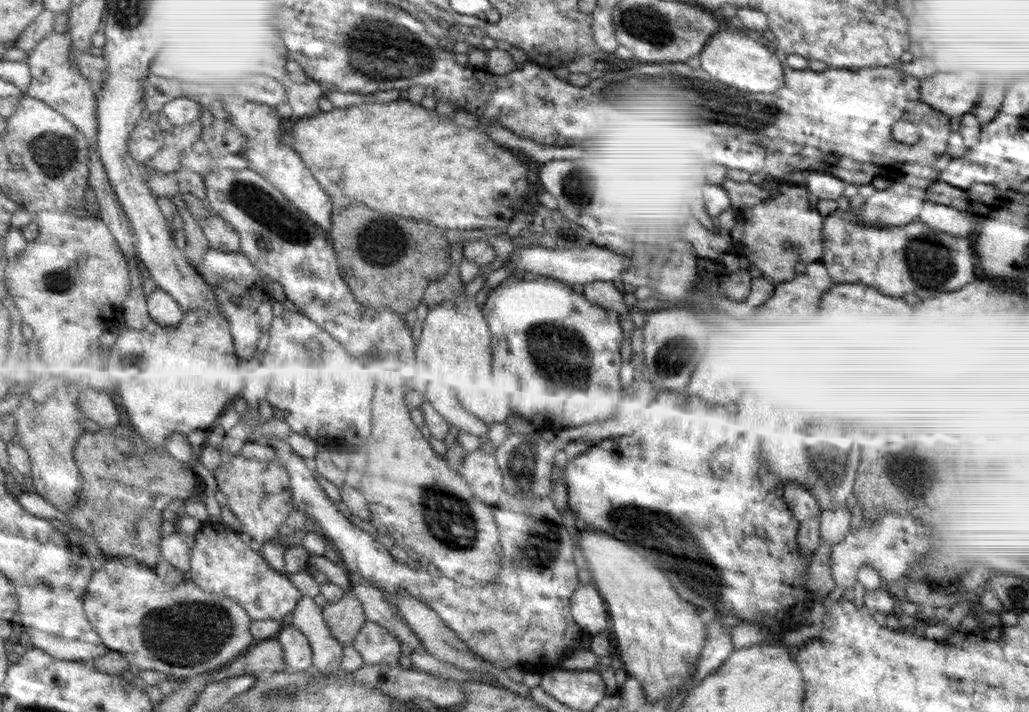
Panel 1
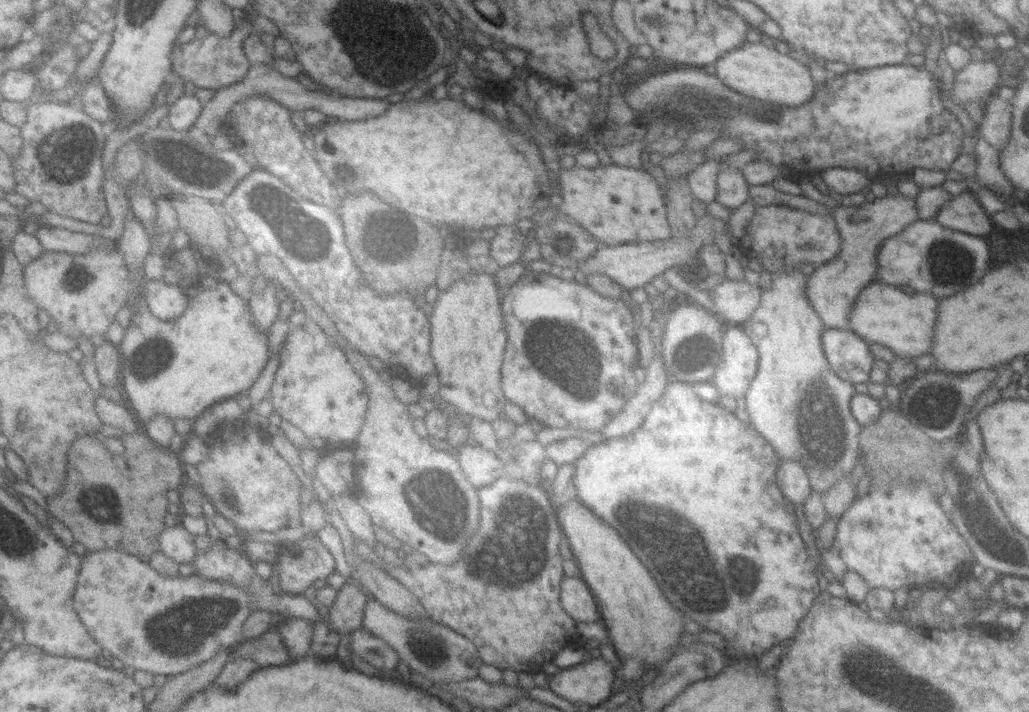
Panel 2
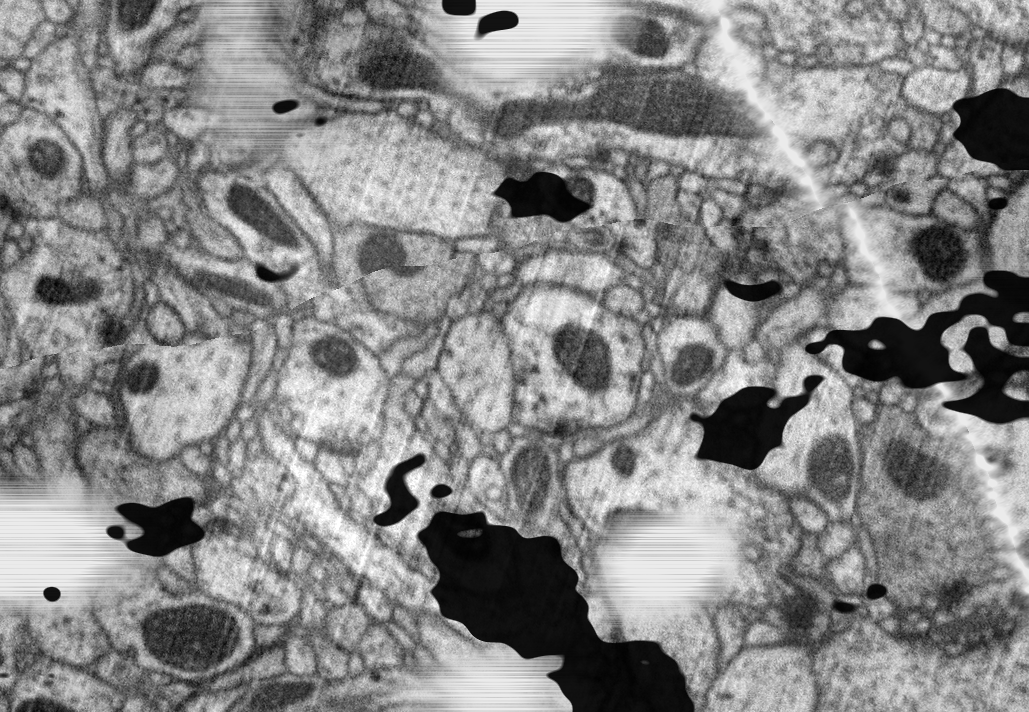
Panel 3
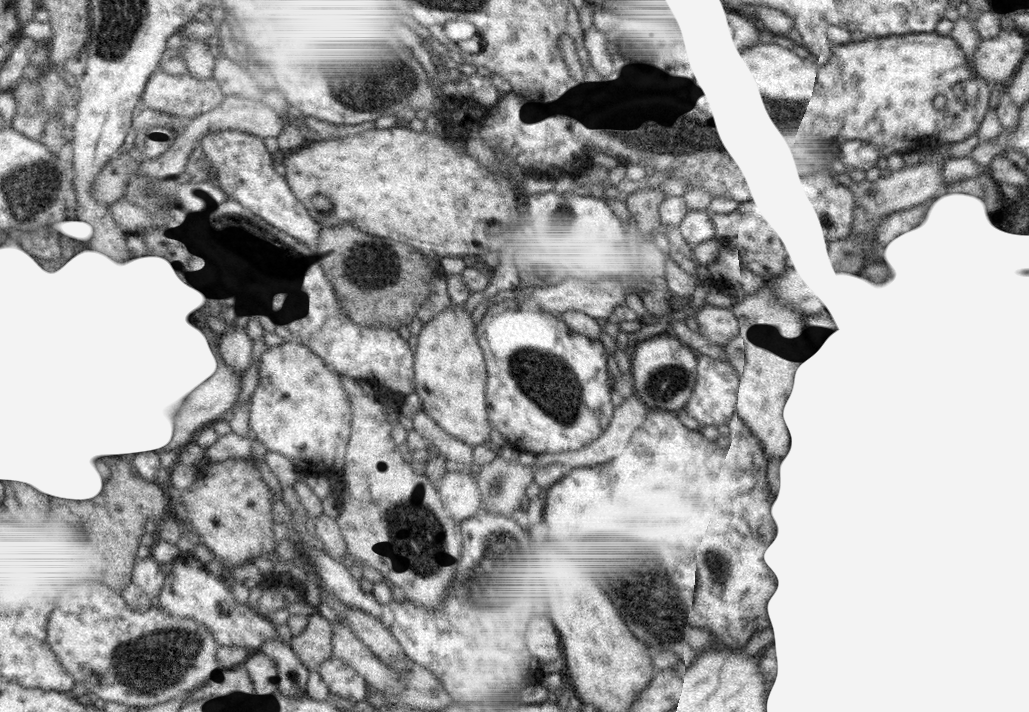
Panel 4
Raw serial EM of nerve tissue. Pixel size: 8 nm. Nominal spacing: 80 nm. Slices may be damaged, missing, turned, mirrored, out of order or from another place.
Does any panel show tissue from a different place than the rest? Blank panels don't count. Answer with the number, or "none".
none

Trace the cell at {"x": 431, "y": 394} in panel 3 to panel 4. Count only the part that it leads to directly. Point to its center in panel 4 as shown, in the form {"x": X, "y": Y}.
{"x": 445, "y": 445}

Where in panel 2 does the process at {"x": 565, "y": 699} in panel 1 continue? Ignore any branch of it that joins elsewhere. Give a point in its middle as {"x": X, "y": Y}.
{"x": 589, "y": 683}

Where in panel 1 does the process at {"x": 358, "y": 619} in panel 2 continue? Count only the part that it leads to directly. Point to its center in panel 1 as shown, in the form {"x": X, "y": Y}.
{"x": 344, "y": 619}

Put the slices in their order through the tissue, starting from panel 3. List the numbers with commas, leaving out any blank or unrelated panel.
3, 1, 4, 2

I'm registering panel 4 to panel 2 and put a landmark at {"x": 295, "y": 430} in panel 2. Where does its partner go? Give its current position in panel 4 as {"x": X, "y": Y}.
{"x": 280, "y": 454}

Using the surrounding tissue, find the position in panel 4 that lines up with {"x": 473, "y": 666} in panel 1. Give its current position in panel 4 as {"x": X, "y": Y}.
{"x": 433, "y": 698}

